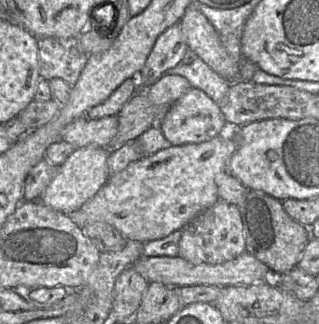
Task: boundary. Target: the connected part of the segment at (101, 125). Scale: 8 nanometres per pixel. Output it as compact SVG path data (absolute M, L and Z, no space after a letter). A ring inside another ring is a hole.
M83 116L64 128L61 140L72 144L76 149L86 146L108 148L117 131L117 116L107 116L100 119Z

